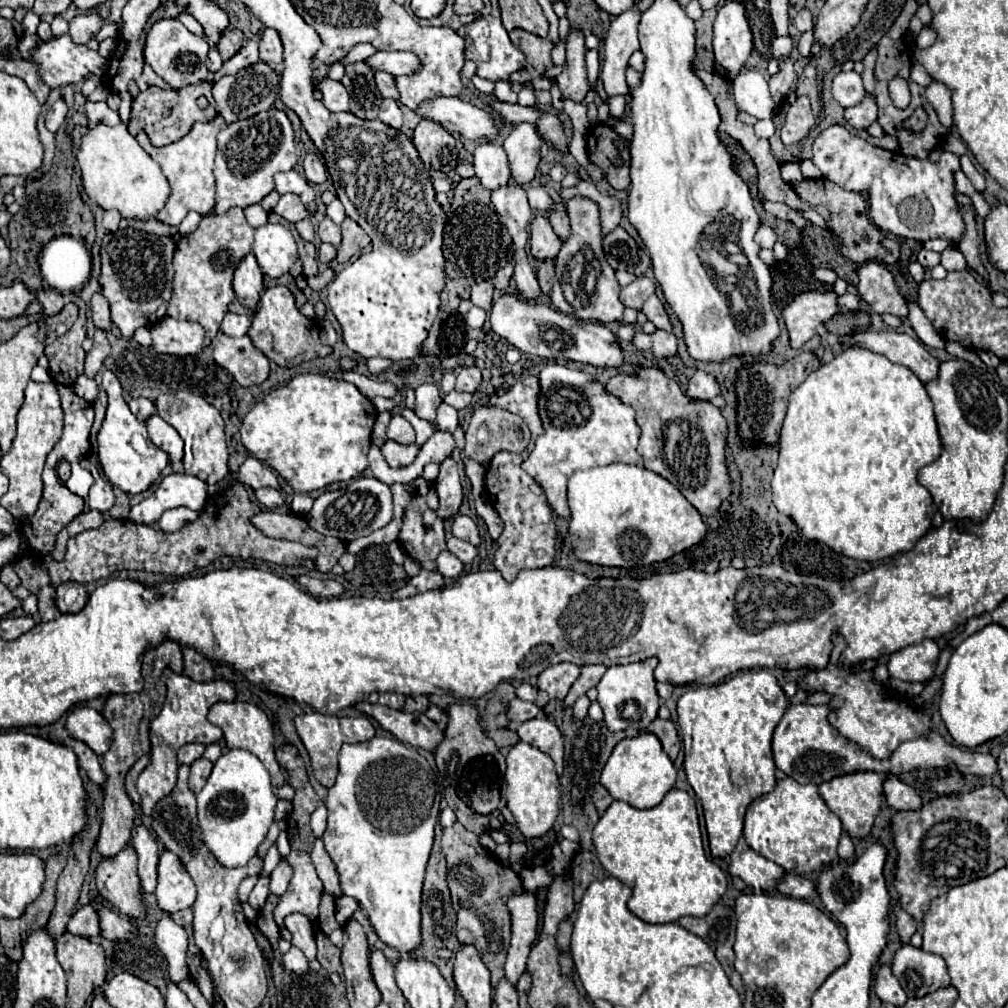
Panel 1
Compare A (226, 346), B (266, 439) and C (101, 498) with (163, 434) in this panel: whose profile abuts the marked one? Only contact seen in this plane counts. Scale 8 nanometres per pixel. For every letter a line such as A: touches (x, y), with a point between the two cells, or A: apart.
A: apart
B: apart
C: apart

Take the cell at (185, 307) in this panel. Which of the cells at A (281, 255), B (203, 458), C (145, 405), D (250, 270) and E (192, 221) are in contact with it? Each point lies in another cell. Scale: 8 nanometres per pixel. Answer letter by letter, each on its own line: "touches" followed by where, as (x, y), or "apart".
A: touches (253, 239)
B: apart
C: apart
D: touches (233, 274)
E: touches (194, 230)

